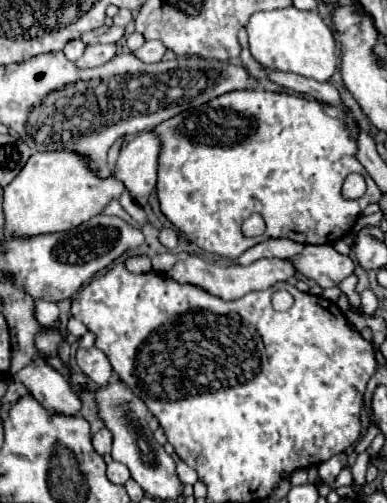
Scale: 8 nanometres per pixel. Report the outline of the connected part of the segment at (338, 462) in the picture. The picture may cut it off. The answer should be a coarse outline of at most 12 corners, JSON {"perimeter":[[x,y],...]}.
{"perimeter":[[337,454],[317,466],[317,486],[333,486],[347,466],[347,454]]}

